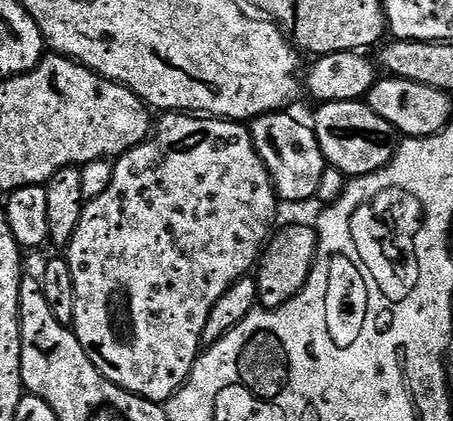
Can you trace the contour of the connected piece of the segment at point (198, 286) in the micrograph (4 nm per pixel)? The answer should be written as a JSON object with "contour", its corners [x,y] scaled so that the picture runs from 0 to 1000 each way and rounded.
{"contour":[[[371,264],[355,278],[362,280],[342,290],[327,333],[254,375],[252,425],[243,425],[243,444],[234,444],[225,463],[188,485],[172,549],[163,549],[159,572],[146,587],[146,615],[155,625],[155,646],[163,651],[168,713],[157,779],[181,815],[199,862],[208,862],[212,879],[245,914],[258,914],[280,933],[320,943],[327,952],[369,957],[404,919],[446,836],[442,798],[455,777],[455,758],[464,758],[464,736],[472,720],[481,720],[481,710],[490,710],[490,701],[499,701],[499,691],[508,691],[508,682],[517,682],[525,663],[550,656],[567,637],[611,532],[614,470],[609,449],[600,442],[600,418],[587,406],[561,349],[556,309],[545,295],[395,264]]]}

